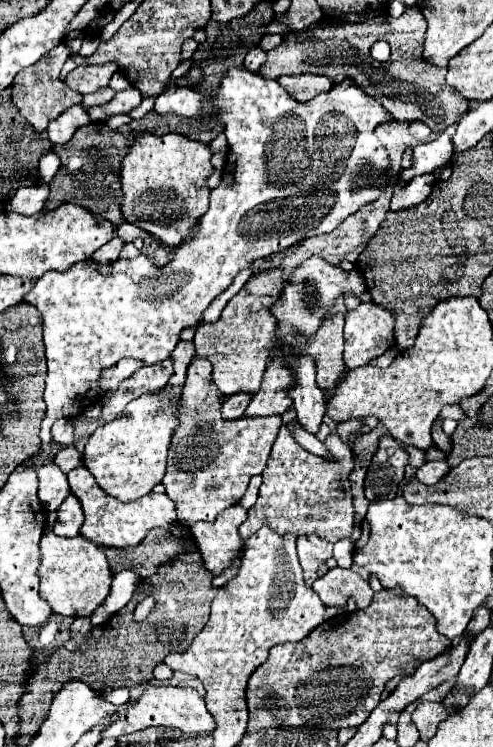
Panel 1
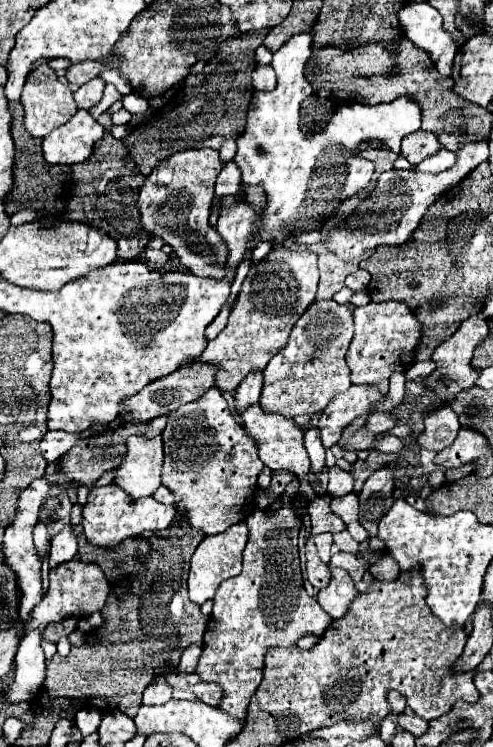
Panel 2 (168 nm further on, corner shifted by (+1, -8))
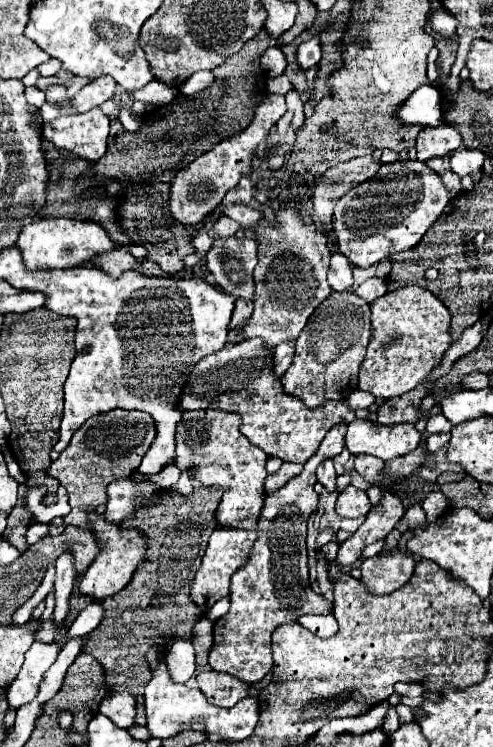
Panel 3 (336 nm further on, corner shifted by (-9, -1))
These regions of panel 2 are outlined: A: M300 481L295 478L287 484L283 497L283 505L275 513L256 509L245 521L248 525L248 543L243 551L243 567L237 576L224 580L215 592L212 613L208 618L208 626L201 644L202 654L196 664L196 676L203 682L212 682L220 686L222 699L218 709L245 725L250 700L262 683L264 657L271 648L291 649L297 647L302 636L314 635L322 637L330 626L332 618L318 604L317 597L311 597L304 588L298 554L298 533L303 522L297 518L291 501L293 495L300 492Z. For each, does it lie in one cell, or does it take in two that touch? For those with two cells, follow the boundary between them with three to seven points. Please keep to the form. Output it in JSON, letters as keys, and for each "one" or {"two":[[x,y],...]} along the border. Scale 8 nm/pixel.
{"A":"one"}

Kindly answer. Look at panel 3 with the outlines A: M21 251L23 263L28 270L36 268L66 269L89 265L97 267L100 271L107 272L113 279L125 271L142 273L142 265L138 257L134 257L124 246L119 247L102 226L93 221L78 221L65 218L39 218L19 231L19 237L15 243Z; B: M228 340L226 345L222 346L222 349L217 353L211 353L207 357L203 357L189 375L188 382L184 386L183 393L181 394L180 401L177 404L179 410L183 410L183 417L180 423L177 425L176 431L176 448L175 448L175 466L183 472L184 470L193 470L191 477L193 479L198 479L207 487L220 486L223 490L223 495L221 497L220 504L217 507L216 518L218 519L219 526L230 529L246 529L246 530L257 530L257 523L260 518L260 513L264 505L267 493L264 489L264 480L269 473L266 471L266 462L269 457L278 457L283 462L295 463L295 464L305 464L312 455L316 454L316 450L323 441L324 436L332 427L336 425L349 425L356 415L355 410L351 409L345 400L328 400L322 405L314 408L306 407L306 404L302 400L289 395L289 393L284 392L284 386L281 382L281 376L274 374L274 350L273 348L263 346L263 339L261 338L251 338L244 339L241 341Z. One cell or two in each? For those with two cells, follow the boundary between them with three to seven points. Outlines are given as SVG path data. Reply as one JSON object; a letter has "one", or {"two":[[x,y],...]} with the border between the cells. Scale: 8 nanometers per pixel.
{"A":{"two":[[118,247],[93,257],[88,264]]},"B":{"two":[[183,411],[212,408],[235,412],[240,417],[238,429],[269,456]]}}

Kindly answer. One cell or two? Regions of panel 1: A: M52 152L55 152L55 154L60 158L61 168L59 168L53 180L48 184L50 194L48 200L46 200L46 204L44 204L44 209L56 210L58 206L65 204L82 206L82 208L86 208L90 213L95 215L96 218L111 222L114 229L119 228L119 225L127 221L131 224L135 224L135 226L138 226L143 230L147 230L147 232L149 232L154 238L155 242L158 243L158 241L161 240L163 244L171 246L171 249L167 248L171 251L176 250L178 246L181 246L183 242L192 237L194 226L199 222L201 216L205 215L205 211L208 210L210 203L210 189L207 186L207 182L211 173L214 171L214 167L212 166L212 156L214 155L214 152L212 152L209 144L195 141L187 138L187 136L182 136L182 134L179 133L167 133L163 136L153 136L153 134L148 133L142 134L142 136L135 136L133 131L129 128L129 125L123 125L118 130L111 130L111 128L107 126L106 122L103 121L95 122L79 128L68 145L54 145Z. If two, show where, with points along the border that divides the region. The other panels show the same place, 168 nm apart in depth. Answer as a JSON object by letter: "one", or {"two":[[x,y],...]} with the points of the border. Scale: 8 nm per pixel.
{"A":{"two":[[117,130],[126,134],[131,143],[120,169],[120,210],[125,220]]}}

